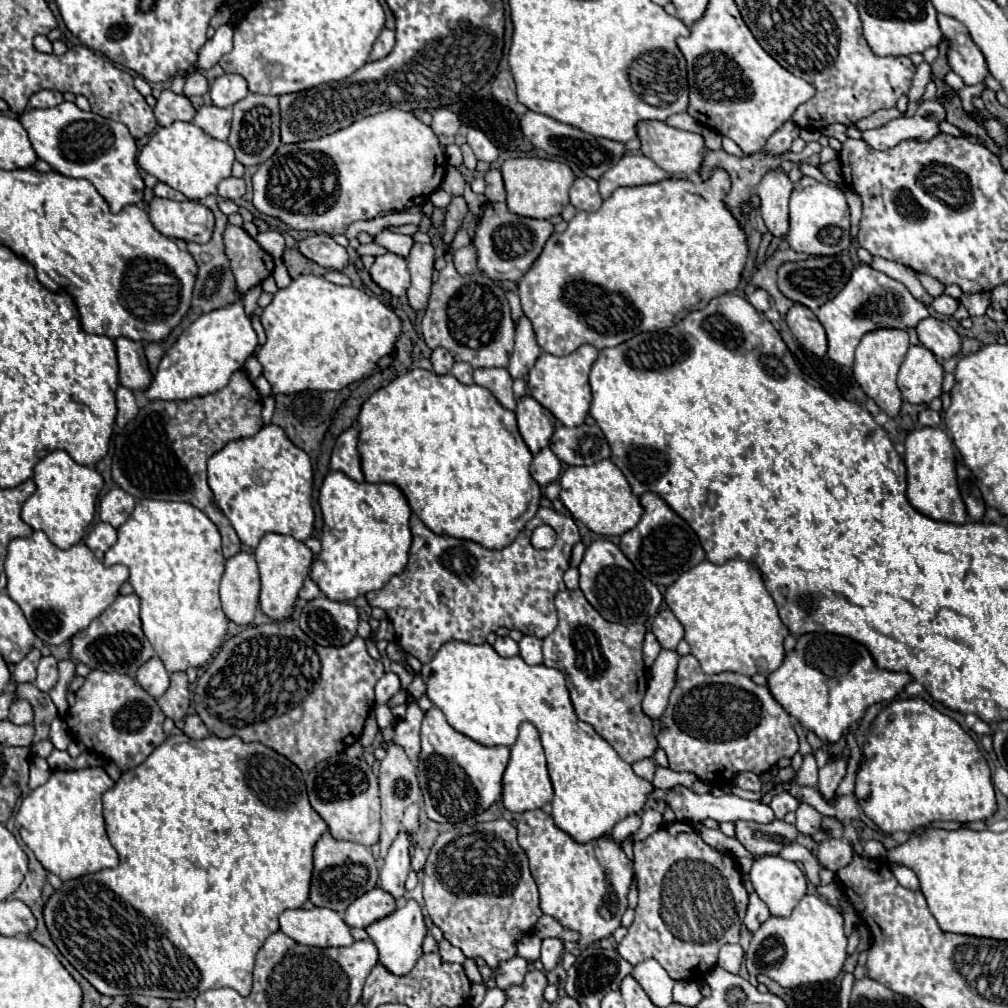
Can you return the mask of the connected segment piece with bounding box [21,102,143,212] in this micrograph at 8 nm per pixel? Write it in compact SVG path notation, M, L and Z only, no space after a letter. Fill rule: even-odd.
M61 102L59 106L53 108L39 108L39 110L25 112L21 116L21 124L29 134L29 142L37 158L45 160L55 172L63 176L89 180L97 188L97 192L109 202L111 212L119 212L123 206L137 204L143 200L143 178L137 168L137 146L125 124L103 118L93 112L83 112L73 102Z

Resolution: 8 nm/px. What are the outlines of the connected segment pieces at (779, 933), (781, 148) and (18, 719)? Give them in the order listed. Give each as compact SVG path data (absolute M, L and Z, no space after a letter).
M805 894L801 902L793 908L791 916L769 916L757 932L753 932L747 950L747 970L751 982L757 974L765 974L785 988L795 988L799 984L813 984L819 980L833 980L847 958L847 938L843 930L843 916L823 902L815 894Z
M789 120L771 135L771 138L767 140L765 150L769 154L784 154L790 150L793 140L799 137L799 134L800 127L792 120Z
M15 700L9 710L9 720L13 724L31 724L33 720L31 704L27 704L27 700Z

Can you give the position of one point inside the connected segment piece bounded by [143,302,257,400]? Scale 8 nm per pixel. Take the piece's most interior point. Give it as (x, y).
(201, 361)

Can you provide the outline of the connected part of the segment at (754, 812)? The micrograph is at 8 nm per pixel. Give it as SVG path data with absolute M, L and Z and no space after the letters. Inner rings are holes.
M673 786L669 790L661 790L661 788L653 788L653 792L649 794L649 798L653 800L663 800L677 816L679 822L687 822L691 826L703 822L705 818L713 818L717 822L735 822L735 820L753 820L753 822L773 822L775 820L775 814L771 810L771 806L763 804L763 802L751 802L751 800L743 800L739 796L733 796L733 794L725 794L725 796L719 796L715 798L711 792L699 796L695 792L691 792L689 788L685 786Z

